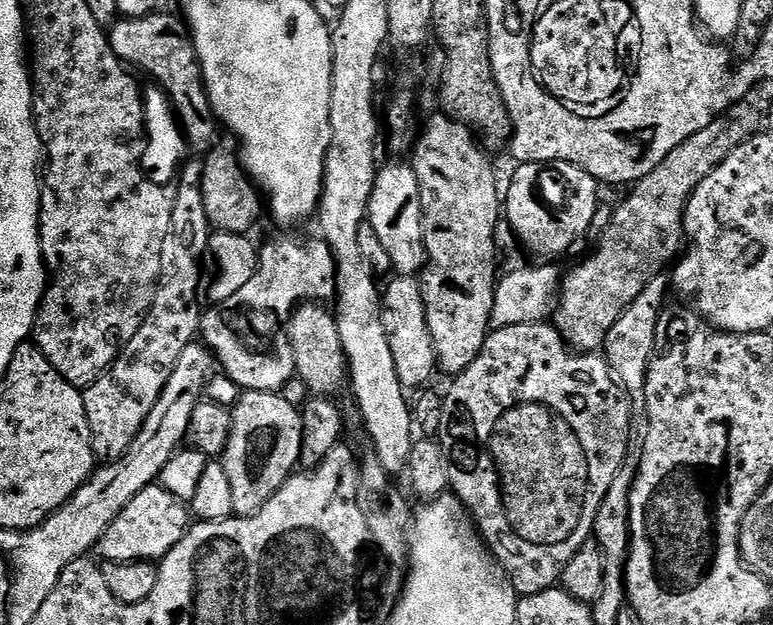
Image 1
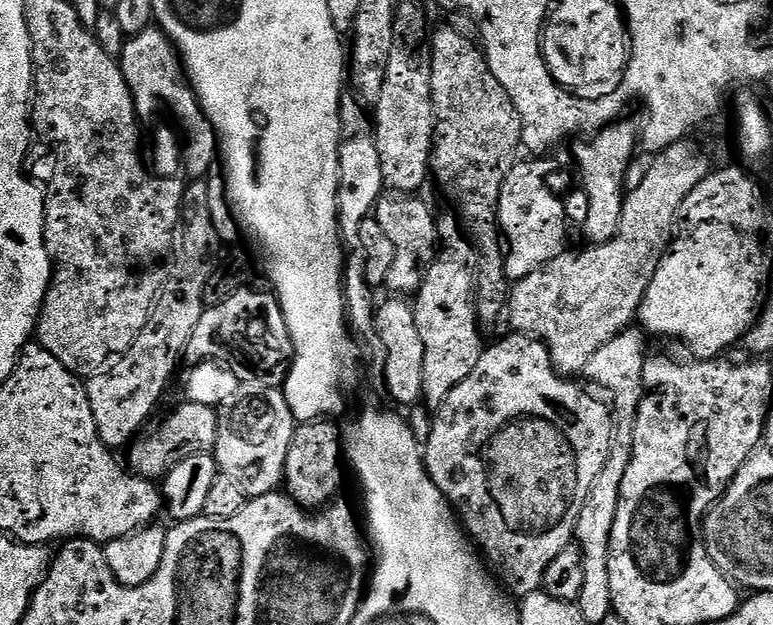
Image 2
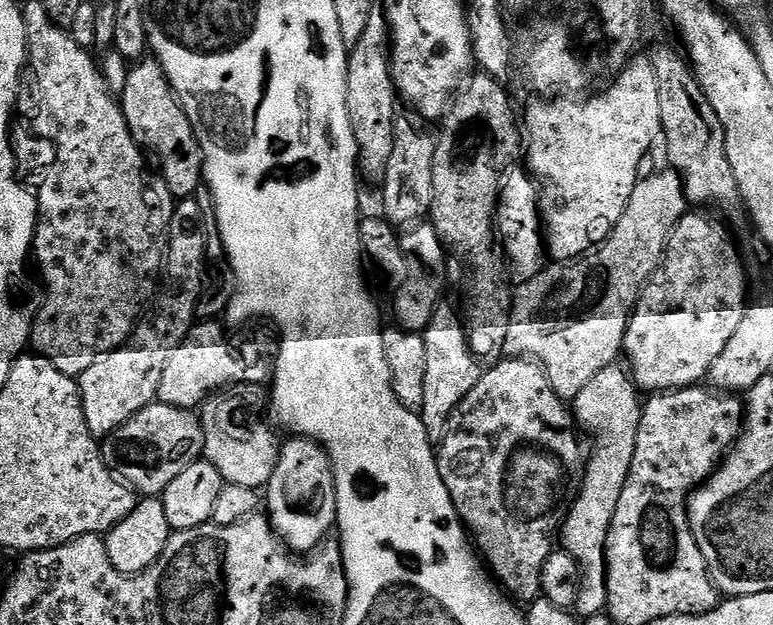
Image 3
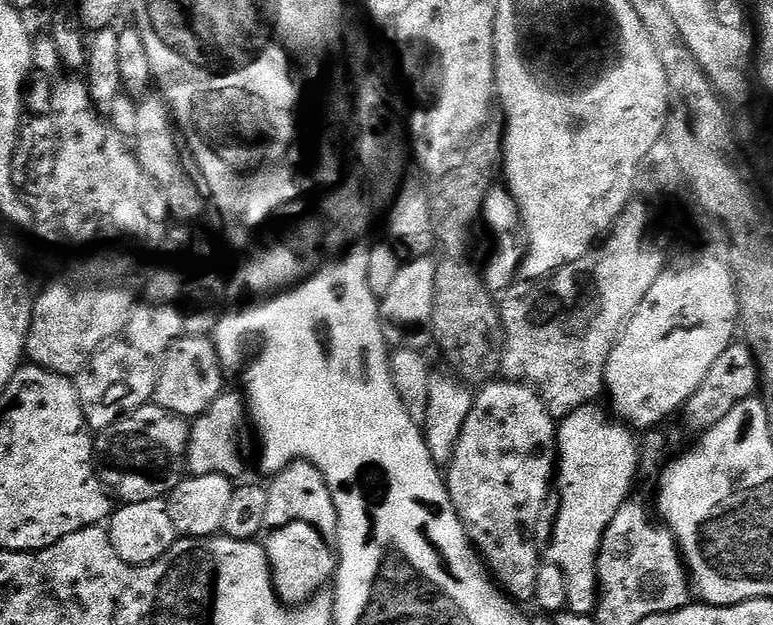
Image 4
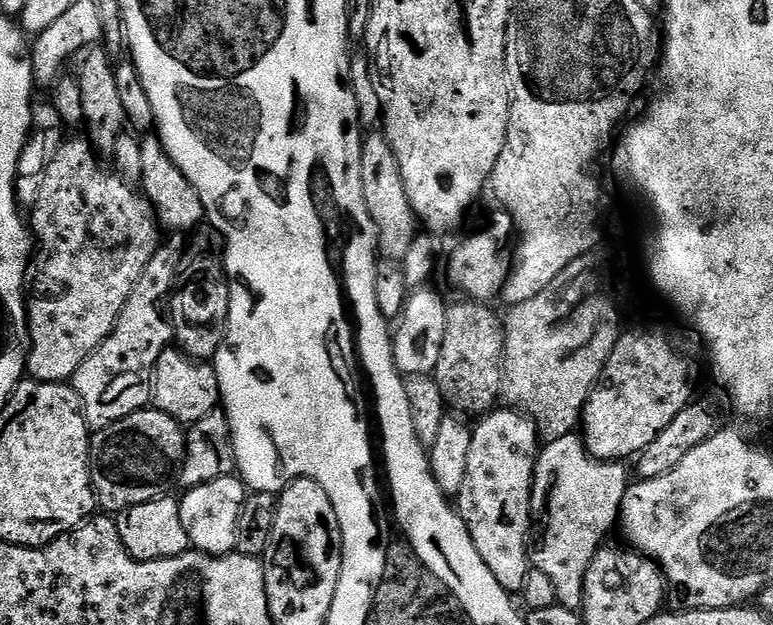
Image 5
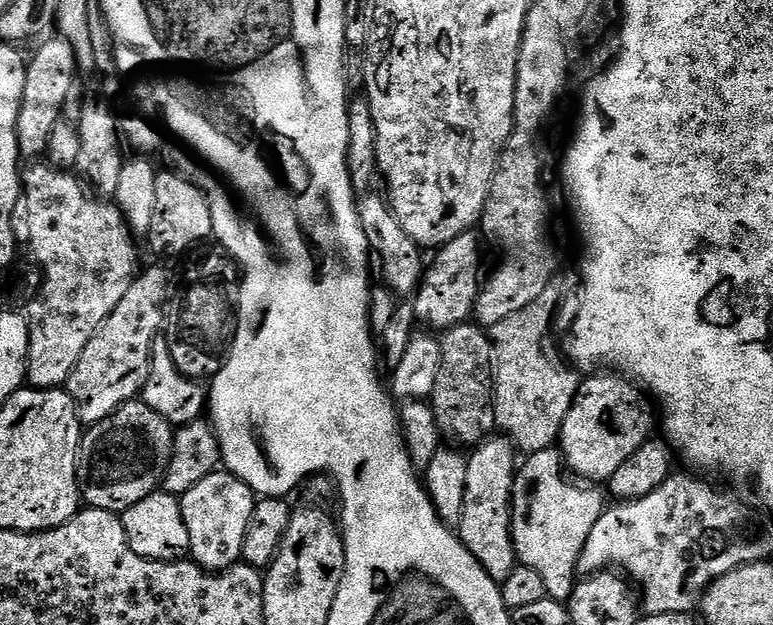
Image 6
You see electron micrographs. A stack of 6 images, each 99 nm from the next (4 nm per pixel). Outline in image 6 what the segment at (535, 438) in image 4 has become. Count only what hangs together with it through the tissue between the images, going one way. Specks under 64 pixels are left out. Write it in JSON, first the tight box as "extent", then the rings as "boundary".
{"extent":[464,438,518,584],"boundary":[[[488,438],[468,456],[464,520],[469,526],[464,541],[493,581],[503,584],[516,567],[512,542],[512,477],[518,467],[518,449],[511,440]]]}

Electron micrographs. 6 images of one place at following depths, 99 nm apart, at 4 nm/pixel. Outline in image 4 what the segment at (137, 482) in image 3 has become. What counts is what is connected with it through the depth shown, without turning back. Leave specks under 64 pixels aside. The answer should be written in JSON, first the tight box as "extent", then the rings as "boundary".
{"extent":[94,402,189,504],"boundary":[[[155,402],[128,413],[109,428],[99,429],[94,440],[94,459],[105,488],[126,504],[167,497],[185,475],[189,431],[185,417],[162,410]]]}

